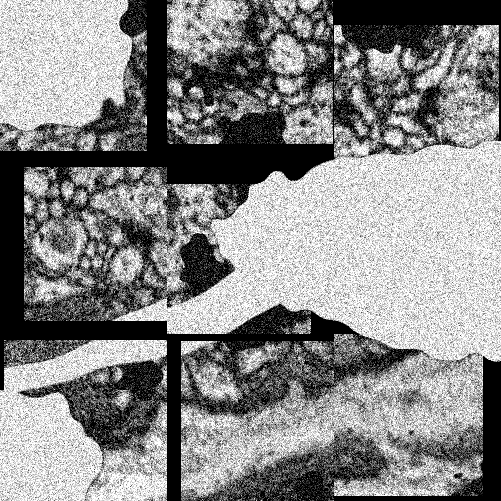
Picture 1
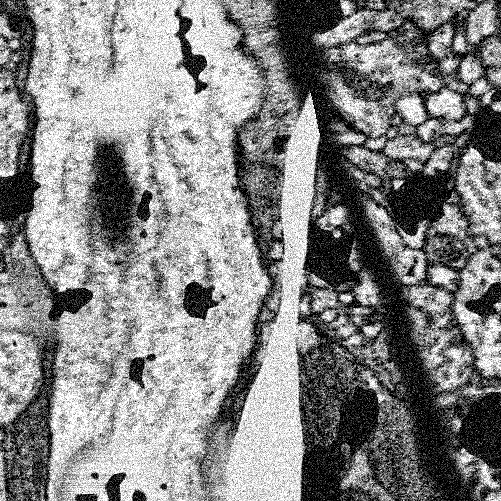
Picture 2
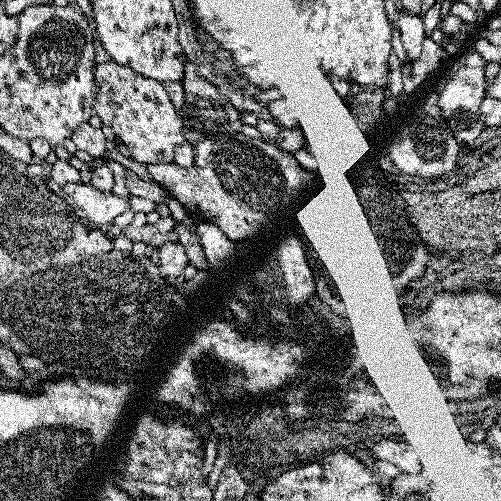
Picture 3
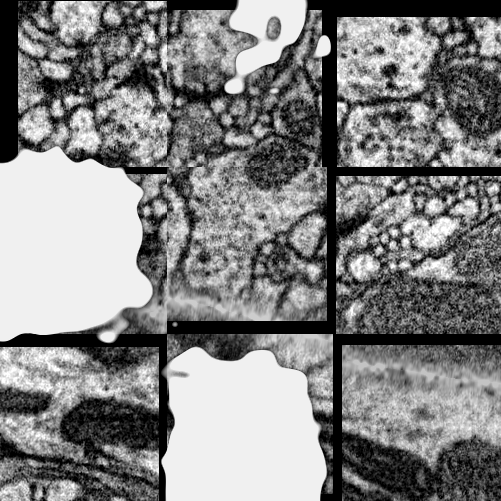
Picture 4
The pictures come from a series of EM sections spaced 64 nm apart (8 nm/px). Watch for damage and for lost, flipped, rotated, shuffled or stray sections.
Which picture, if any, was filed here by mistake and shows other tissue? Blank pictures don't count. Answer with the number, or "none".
none

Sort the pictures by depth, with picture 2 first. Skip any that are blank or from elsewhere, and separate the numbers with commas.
2, 1, 4, 3

